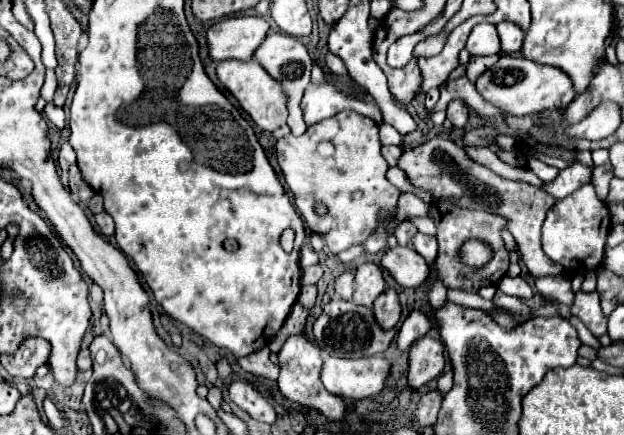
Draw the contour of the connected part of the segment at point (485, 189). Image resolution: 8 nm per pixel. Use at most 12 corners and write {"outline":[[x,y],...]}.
{"outline":[[432,138],[400,156],[414,186],[504,216],[530,276],[562,272],[540,246],[556,204]]}

